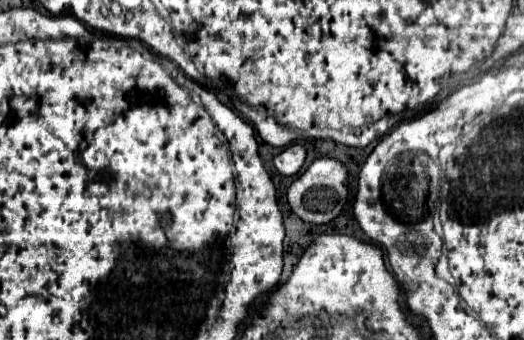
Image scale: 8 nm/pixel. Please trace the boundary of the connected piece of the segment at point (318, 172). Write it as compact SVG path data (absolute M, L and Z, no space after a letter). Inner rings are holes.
M318 157L288 187L286 197L288 197L288 205L290 205L292 213L296 213L302 221L312 223L312 225L324 225L324 223L336 219L338 213L342 211L342 205L348 199L348 181L346 179L348 179L348 173L340 161L328 159L328 157ZM344 185L346 185L346 189L344 189Z

